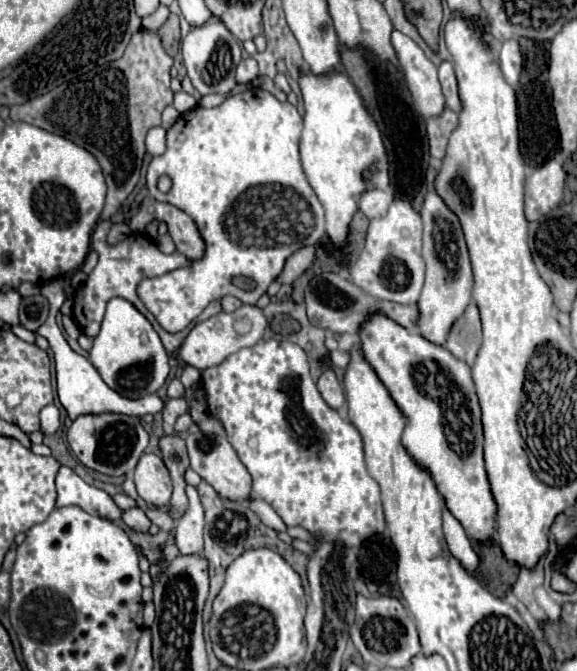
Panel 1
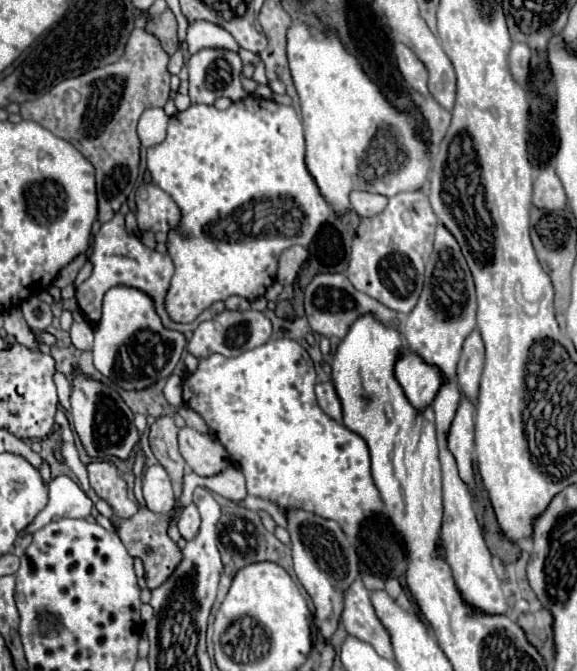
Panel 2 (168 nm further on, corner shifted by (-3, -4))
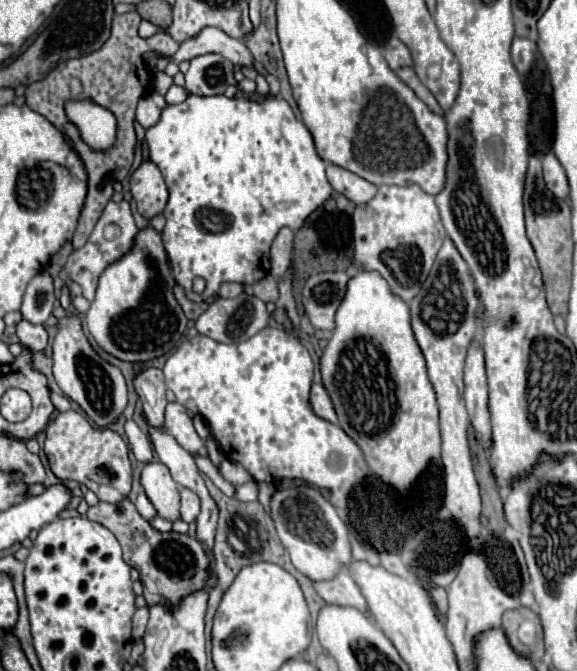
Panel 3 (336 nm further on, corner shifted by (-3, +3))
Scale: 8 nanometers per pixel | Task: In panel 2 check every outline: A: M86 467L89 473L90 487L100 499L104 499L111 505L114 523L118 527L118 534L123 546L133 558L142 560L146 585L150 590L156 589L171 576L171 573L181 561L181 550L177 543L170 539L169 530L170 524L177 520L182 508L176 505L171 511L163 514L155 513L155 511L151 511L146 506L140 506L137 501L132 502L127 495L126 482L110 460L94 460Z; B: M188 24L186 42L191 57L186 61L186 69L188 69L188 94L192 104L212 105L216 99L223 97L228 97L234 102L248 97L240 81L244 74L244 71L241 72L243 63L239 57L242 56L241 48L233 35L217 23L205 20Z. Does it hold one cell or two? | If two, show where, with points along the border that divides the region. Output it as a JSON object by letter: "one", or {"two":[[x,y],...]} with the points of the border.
{"A":{"two":[[140,506],[128,518],[114,517]]},"B":{"two":[[240,52],[226,48],[205,47],[191,54]]}}

